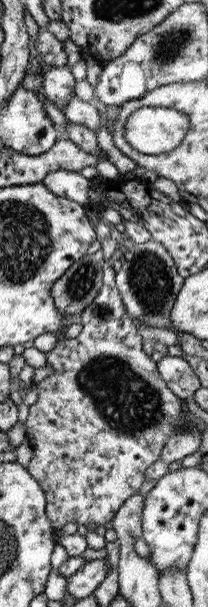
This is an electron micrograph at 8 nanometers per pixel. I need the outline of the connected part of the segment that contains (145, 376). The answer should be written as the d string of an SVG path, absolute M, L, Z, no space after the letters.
M108 260L103 266L101 287L95 299L90 302L90 305L80 312L77 319L82 326L82 330L75 338L57 339L54 347L45 353L46 363L44 366L50 367L52 373L42 379L35 385L37 399L34 404L28 408L28 413L25 419L26 437L32 449L32 458L26 467L26 471L35 479L45 497L45 514L50 521L50 526L54 530L61 530L62 526L68 522L76 523L76 526L85 526L88 524L103 525L108 524L115 511L123 504L128 497L134 492L140 491L144 486L145 469L156 459L166 440L174 433L183 430L189 426L187 419L183 419L181 414L182 400L174 395L161 379L158 373L156 362L150 360L140 347L141 335L136 333L134 329L134 321L126 314L124 306L115 287L114 273L117 265L115 260Z

